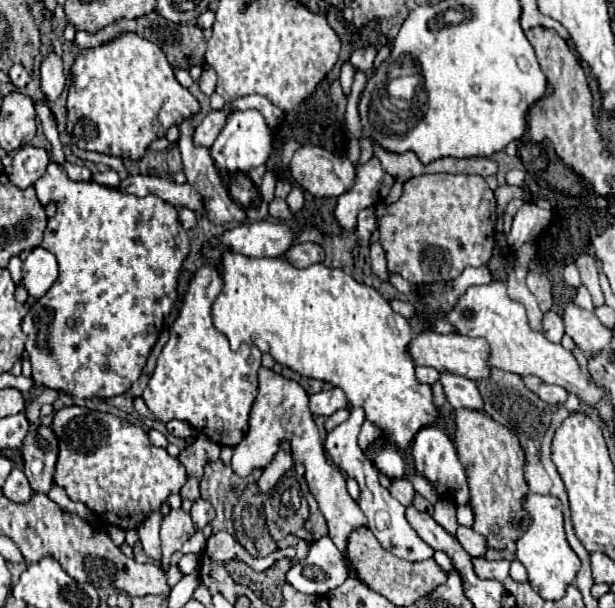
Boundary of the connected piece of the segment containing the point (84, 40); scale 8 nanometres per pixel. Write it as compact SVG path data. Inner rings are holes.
M116 20L114 24L98 30L98 32L84 32L84 30L78 30L76 32L76 38L74 38L74 44L78 48L92 48L92 46L100 46L112 38L116 38L118 34L122 32L122 20Z

